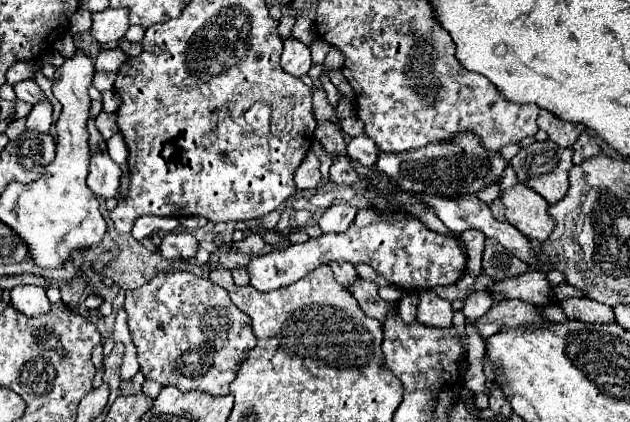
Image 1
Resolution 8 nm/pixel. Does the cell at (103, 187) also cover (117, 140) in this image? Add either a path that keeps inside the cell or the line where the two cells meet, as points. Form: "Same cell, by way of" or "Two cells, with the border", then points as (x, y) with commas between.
Two cells, with the border (106, 152), (111, 157), (111, 159), (113, 159), (117, 163), (117, 165), (121, 166)

